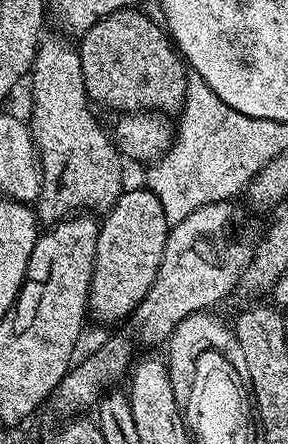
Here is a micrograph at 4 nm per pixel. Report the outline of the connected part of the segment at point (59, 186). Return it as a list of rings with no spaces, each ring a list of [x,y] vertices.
[[[42,38],[31,72],[33,116],[28,116],[27,122],[41,160],[41,192],[35,200],[35,214],[45,225],[59,223],[70,213],[108,212],[123,190],[122,156],[93,116],[94,108],[85,92],[81,52],[65,39]]]

